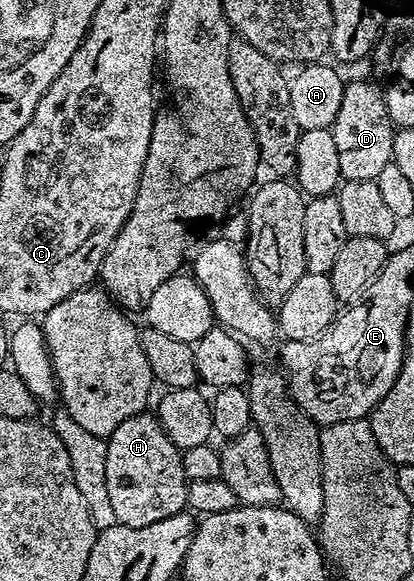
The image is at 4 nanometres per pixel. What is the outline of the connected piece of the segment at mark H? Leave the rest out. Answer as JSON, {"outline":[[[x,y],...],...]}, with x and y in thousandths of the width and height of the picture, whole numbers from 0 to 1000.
{"outline":[[[367,709],[297,721],[258,754],[258,852],[278,878],[283,902],[355,907],[449,874],[459,826],[442,807],[440,775],[399,745]]]}

